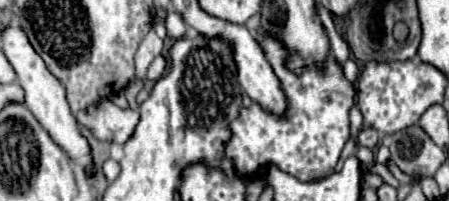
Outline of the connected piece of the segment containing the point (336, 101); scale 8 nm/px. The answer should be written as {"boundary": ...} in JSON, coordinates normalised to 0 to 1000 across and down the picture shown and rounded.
{"boundary":[[[588,169],[584,239],[641,478],[641,557],[637,577],[610,577],[588,557],[575,517],[539,537],[535,577],[512,617],[517,697],[503,716],[503,776],[521,796],[535,886],[584,876],[606,806],[668,896],[717,886],[748,826],[757,746],[780,687],[775,547],[788,517],[793,448],[766,388],[762,328],[744,289],[731,289],[717,358],[686,348],[659,378],[633,328],[637,249],[619,199]]]}

